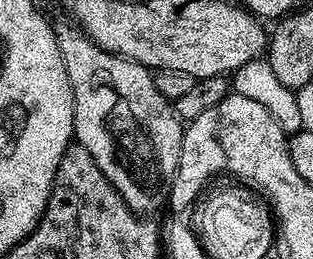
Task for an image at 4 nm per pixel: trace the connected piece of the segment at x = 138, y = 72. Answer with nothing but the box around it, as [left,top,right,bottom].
[54,22,184,216]

